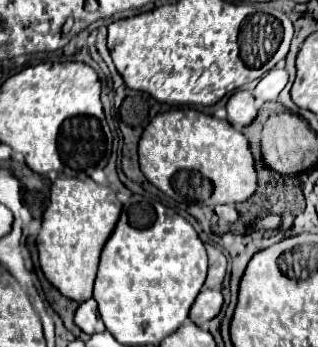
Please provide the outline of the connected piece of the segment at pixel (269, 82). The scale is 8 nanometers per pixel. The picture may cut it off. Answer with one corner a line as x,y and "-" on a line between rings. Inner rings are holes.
274,68
270,70
254,88
254,98
258,102
266,102
266,100
276,100
278,94
282,92
282,88
288,82
288,72
284,68

